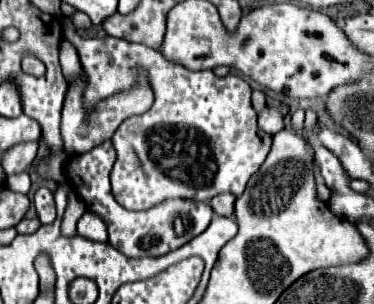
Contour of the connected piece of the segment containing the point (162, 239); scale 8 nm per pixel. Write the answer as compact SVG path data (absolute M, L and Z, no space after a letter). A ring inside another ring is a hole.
M111 141L99 143L99 147L73 155L65 161L65 179L73 187L73 191L79 195L79 199L87 205L87 211L99 215L109 233L109 243L119 247L119 251L127 257L159 257L169 251L179 249L181 245L189 243L193 237L203 233L207 225L211 223L213 211L205 203L195 203L189 199L169 199L165 203L159 203L147 211L129 211L121 207L113 193L111 193L111 163L115 161L115 149Z

